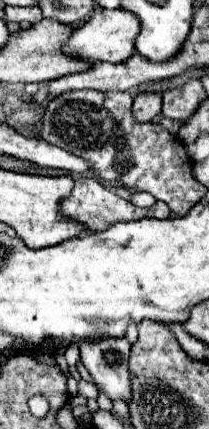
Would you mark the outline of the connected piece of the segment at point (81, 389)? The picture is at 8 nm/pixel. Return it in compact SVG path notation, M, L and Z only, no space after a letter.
M86 380L78 382L78 396L86 398L86 400L96 400L98 398L98 388Z

